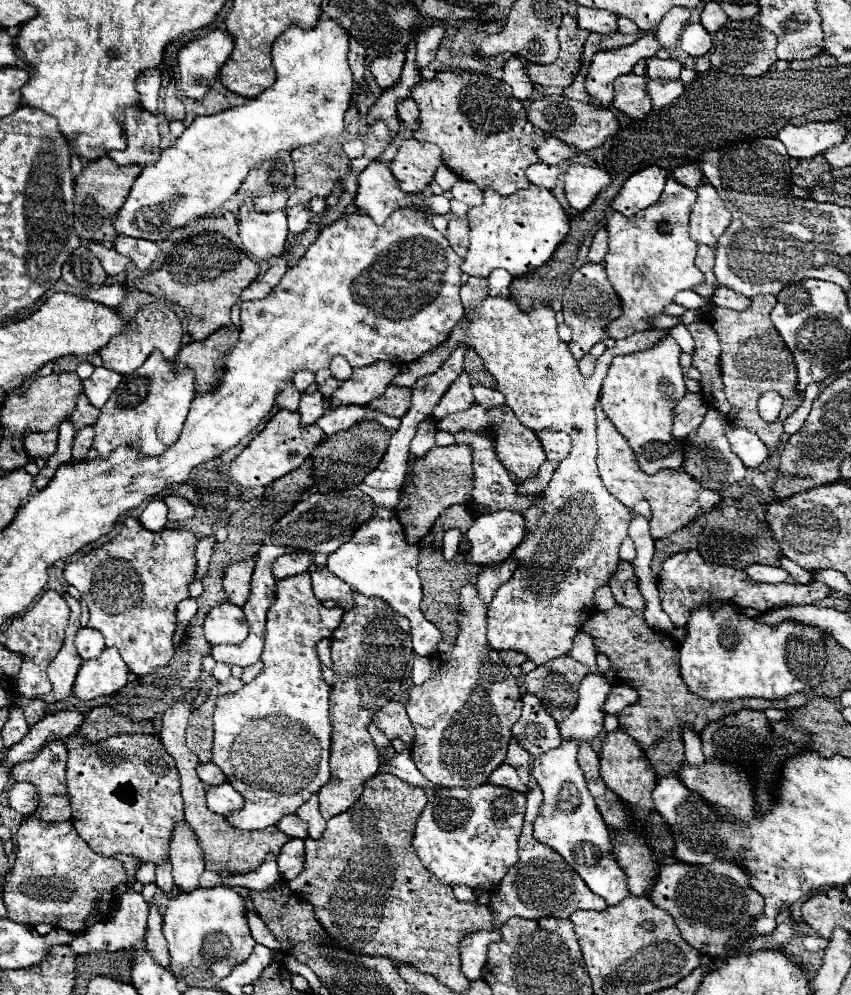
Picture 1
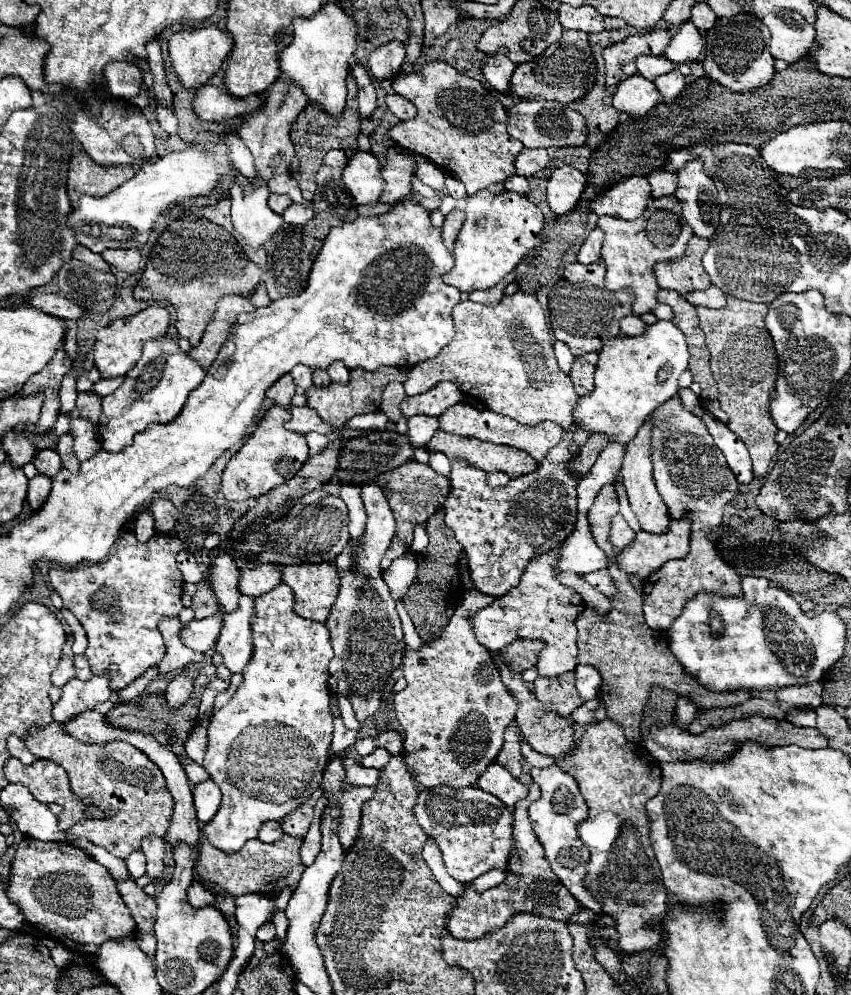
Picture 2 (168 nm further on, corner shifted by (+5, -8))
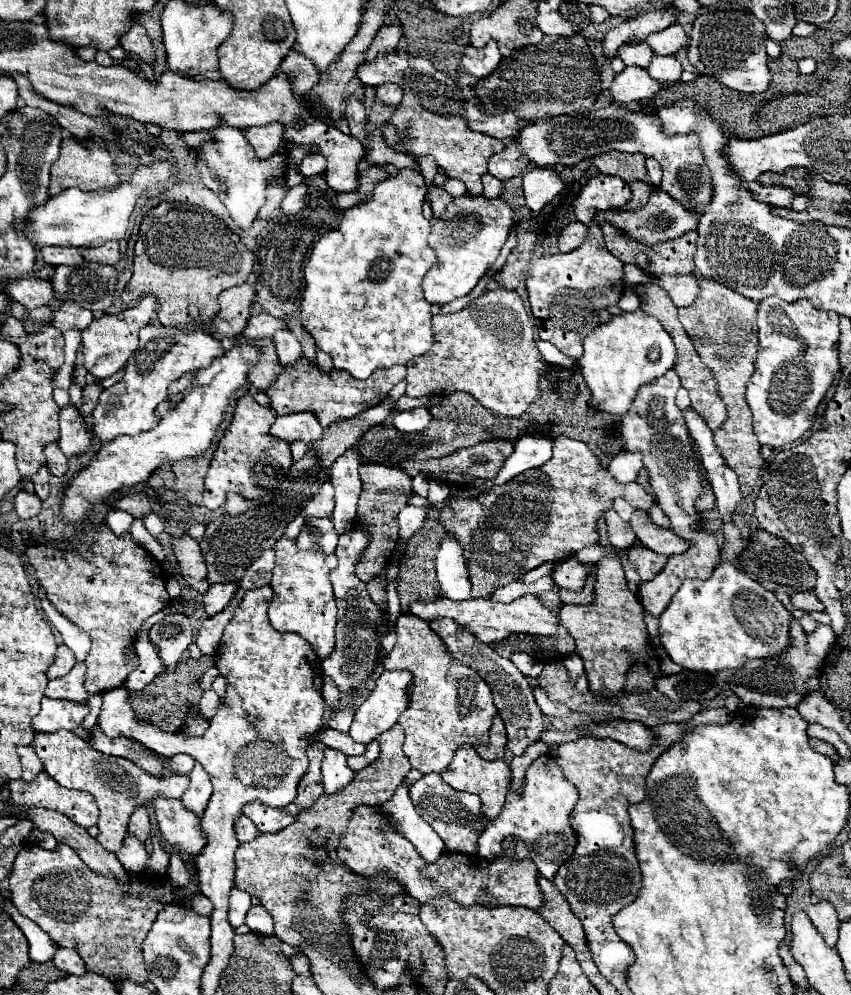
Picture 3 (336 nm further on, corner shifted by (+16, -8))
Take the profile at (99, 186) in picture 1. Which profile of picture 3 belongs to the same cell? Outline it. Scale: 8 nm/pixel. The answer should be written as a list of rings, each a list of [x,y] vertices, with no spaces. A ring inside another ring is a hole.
[[[64,139],[60,145],[60,157],[52,165],[52,183],[50,183],[50,195],[58,195],[60,191],[68,187],[78,187],[82,191],[96,191],[102,187],[118,185],[120,183],[120,173],[118,167],[108,153],[108,149],[102,143],[96,141],[86,141],[80,143],[76,139]]]

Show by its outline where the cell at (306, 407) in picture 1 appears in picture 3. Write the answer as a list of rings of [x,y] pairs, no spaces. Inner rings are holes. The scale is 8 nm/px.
[[[302,411],[302,413],[292,413],[292,415],[278,415],[270,433],[288,443],[292,441],[314,443],[322,437],[322,425],[314,413]]]

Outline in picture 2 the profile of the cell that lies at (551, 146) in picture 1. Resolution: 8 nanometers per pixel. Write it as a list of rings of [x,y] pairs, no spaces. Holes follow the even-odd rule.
[[[523,149],[519,157],[515,157],[515,171],[521,177],[531,177],[541,171],[549,163],[549,155],[545,149]]]

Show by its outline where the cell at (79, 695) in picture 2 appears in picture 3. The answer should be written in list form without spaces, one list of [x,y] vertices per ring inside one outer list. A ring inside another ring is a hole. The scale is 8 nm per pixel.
[[[42,699],[40,713],[32,719],[34,731],[54,733],[58,729],[76,729],[82,725],[82,719],[88,715],[88,701],[74,703],[66,699]]]

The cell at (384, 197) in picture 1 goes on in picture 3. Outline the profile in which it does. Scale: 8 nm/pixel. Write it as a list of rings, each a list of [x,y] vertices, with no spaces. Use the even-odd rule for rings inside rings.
[[[312,119],[302,129],[288,127],[284,131],[284,143],[280,145],[280,153],[286,151],[286,143],[290,143],[290,145],[310,145],[310,147],[318,147],[318,153],[322,153],[326,157],[326,161],[328,161],[324,179],[326,179],[326,183],[334,191],[348,193],[348,191],[354,191],[358,187],[358,163],[362,161],[362,157],[366,155],[366,151],[364,151],[364,145],[358,139],[354,139],[352,135],[342,133],[340,129],[324,123],[322,119]]]

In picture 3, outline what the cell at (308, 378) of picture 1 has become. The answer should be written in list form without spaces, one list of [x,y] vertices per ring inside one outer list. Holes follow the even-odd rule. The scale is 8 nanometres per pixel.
[[[280,331],[280,333],[276,333],[276,351],[278,351],[280,363],[282,363],[284,367],[296,365],[296,361],[298,361],[300,355],[302,355],[300,343],[298,343],[298,339],[292,335],[292,331]]]

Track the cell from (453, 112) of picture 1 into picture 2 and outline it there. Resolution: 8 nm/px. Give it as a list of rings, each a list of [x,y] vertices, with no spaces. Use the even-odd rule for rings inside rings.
[[[431,61],[421,71],[399,71],[391,79],[391,87],[417,107],[415,119],[399,121],[389,129],[387,137],[391,141],[459,177],[469,195],[479,189],[495,195],[505,191],[503,183],[515,175],[513,161],[521,153],[523,143],[509,137],[507,111],[479,81],[461,75],[449,63]]]

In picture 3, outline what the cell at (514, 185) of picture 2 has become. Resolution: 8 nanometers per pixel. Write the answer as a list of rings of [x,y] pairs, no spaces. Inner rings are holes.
[[[486,173],[484,177],[482,177],[482,185],[484,185],[484,197],[500,197],[500,193],[502,193],[502,189],[504,189],[504,185],[502,185],[502,181],[500,179],[496,179],[494,175],[490,175],[490,173]]]

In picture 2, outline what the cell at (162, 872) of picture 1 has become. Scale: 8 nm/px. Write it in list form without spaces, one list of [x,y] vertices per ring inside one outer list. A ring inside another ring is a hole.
[[[145,837],[141,841],[141,849],[147,857],[147,875],[157,883],[163,873],[163,857],[165,857],[165,843],[159,837]]]

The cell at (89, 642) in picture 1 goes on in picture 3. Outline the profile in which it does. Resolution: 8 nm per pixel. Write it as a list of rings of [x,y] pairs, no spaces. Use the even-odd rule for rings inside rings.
[[[76,663],[70,673],[66,673],[60,679],[54,679],[48,683],[46,687],[46,697],[54,697],[54,699],[68,699],[68,701],[86,701],[88,693],[84,691],[84,673],[86,673],[86,665],[84,663]]]

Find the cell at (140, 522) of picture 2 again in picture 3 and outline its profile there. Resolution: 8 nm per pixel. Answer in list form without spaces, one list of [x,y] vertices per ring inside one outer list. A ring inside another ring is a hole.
[[[120,509],[110,511],[108,517],[106,517],[108,527],[110,527],[116,535],[124,535],[124,533],[128,533],[132,521],[134,521],[134,517],[132,517],[130,513],[126,513],[126,511],[120,511]]]

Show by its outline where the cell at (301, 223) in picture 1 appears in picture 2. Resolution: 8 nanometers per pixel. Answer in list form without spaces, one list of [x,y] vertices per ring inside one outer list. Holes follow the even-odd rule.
[[[293,203],[285,209],[283,219],[289,225],[303,225],[313,217],[313,207],[311,205],[301,205],[301,203]]]

